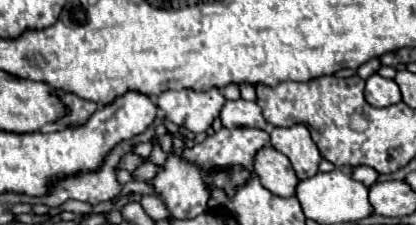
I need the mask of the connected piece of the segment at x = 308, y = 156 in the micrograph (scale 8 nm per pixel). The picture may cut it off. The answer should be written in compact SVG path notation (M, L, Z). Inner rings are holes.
M295 124L291 128L275 126L269 132L269 136L271 136L271 146L289 158L291 166L295 168L301 180L317 174L321 154L309 136L309 130L303 124Z

